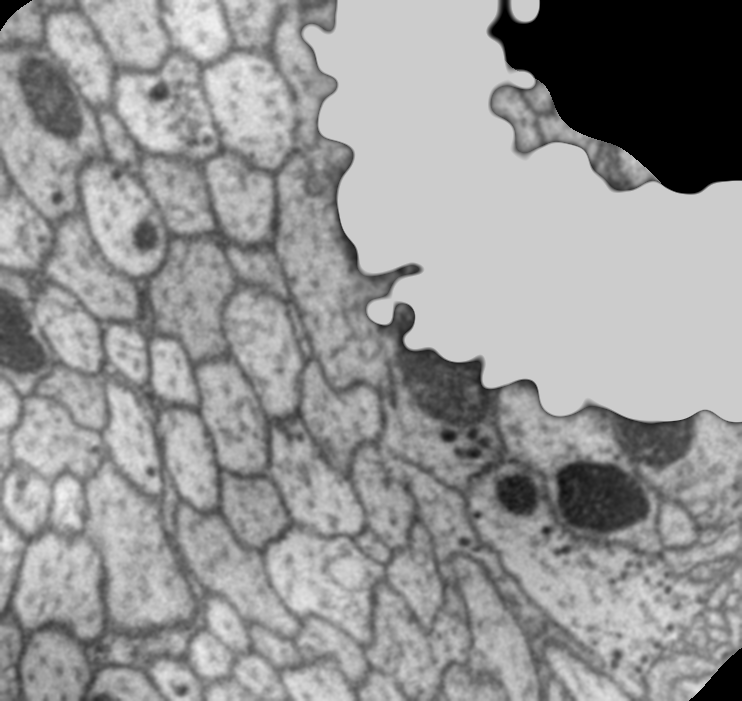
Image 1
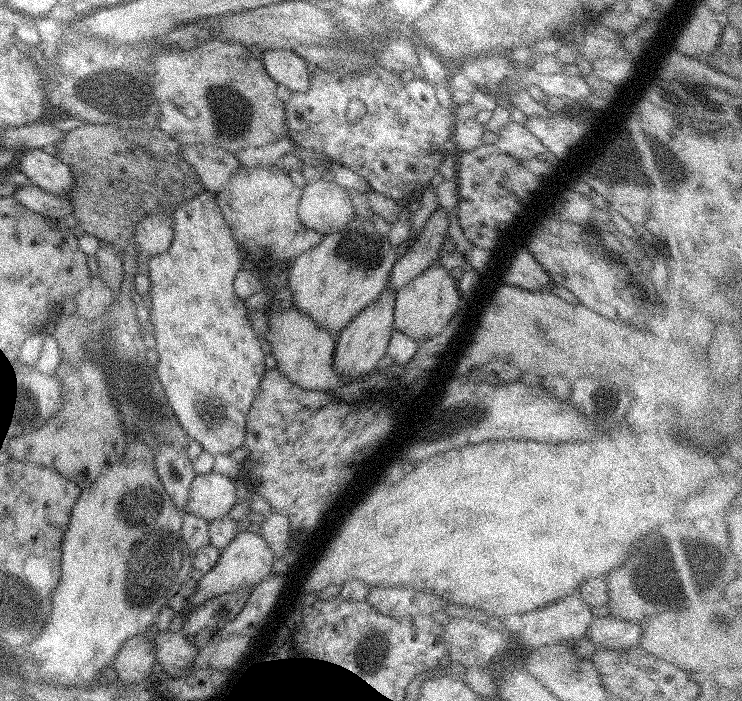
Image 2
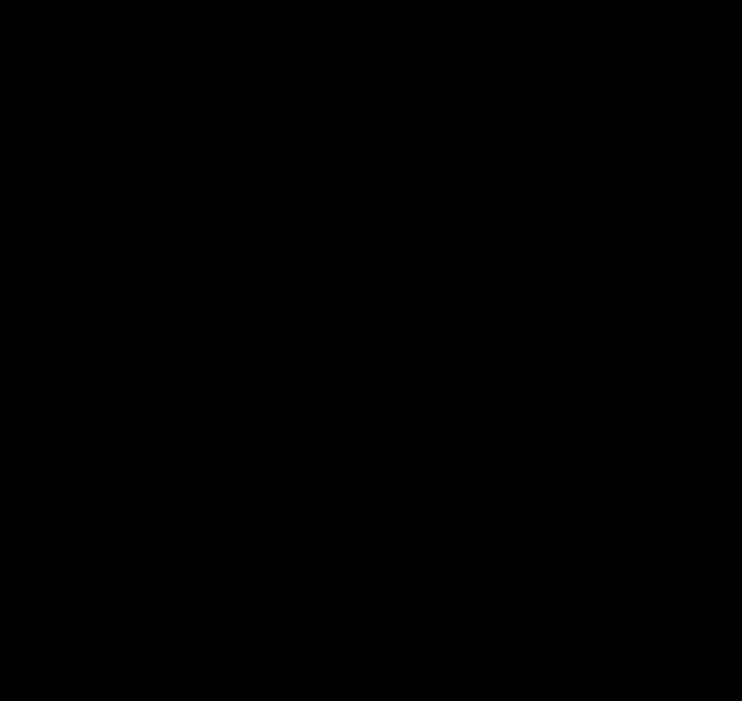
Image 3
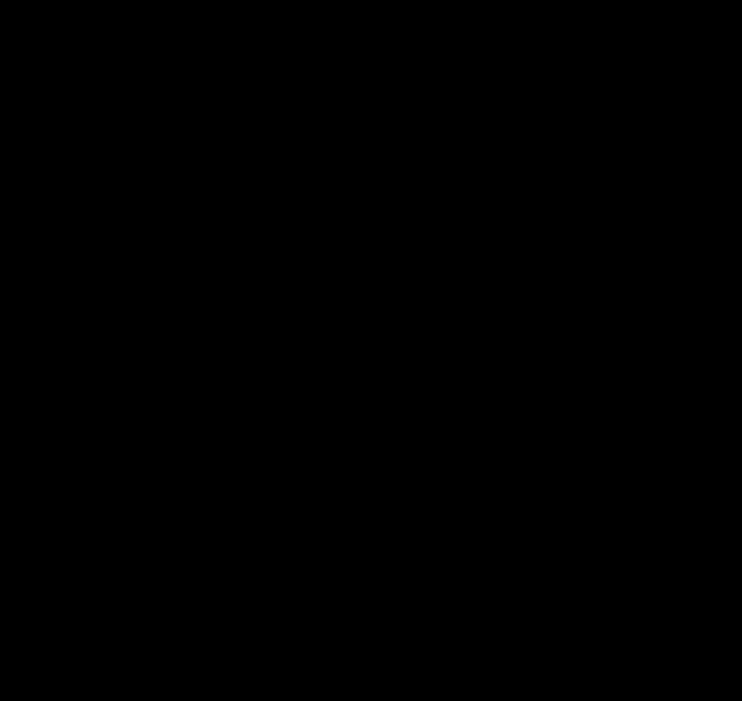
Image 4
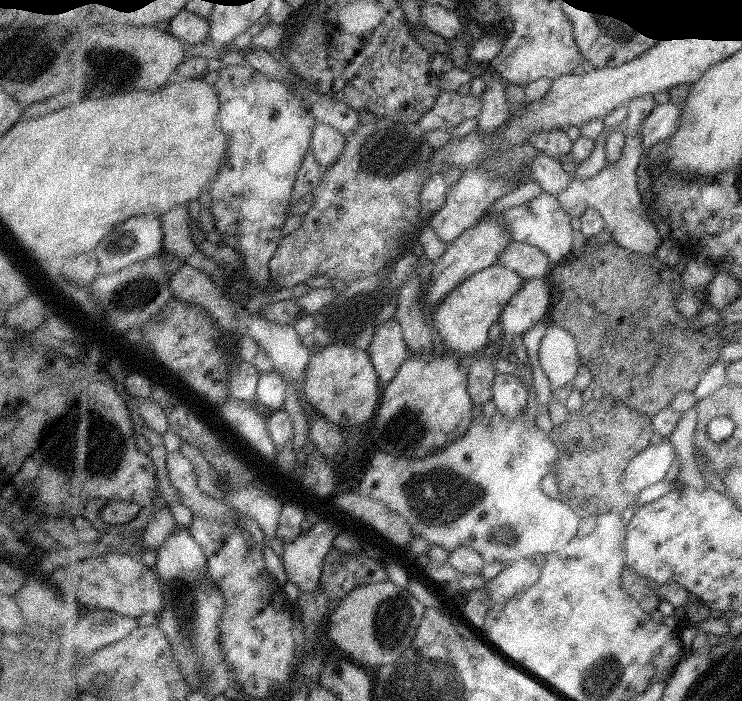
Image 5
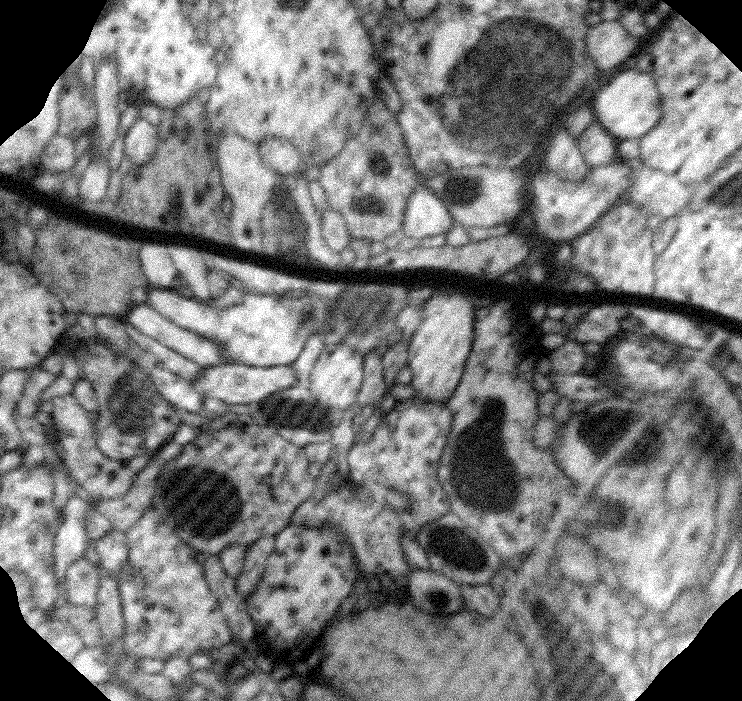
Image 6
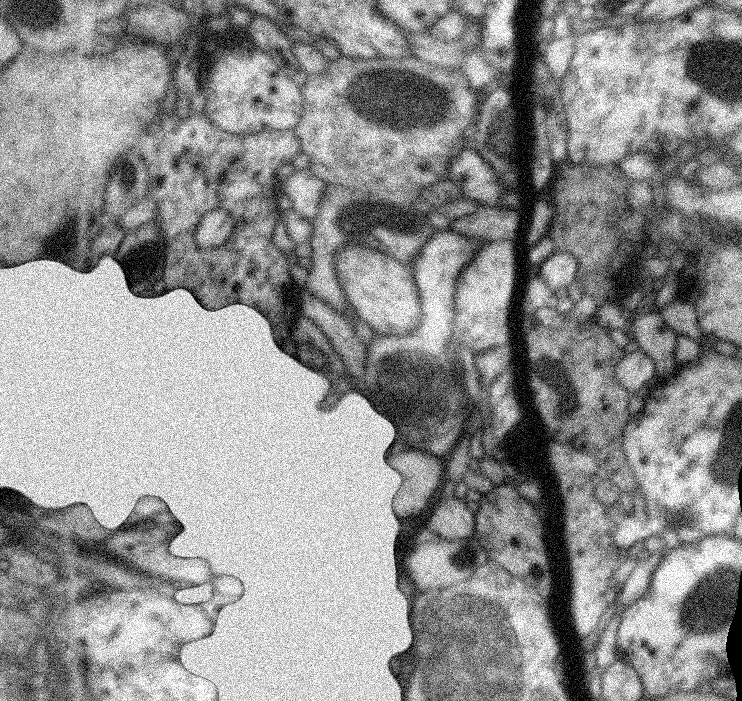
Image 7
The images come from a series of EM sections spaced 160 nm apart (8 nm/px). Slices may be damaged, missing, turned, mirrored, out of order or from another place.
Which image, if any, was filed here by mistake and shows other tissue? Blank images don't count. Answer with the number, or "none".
1

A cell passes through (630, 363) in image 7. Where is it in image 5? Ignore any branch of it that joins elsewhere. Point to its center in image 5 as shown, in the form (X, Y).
(651, 466)

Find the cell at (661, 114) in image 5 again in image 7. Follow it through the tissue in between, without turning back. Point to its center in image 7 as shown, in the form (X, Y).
(672, 1)

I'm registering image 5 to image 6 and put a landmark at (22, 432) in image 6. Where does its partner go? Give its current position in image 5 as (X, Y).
(568, 82)

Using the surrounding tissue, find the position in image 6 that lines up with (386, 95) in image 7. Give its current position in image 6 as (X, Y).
(205, 510)

